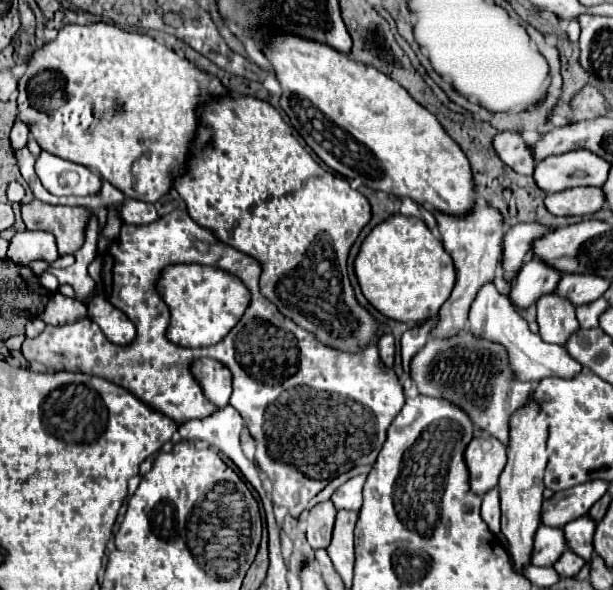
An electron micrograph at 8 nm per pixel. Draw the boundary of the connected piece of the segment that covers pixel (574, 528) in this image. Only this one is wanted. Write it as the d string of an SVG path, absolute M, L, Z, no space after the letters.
M581 516L579 520L573 520L563 528L569 548L585 560L591 560L593 556L591 536L595 536L595 524L597 522L593 522L589 516Z

